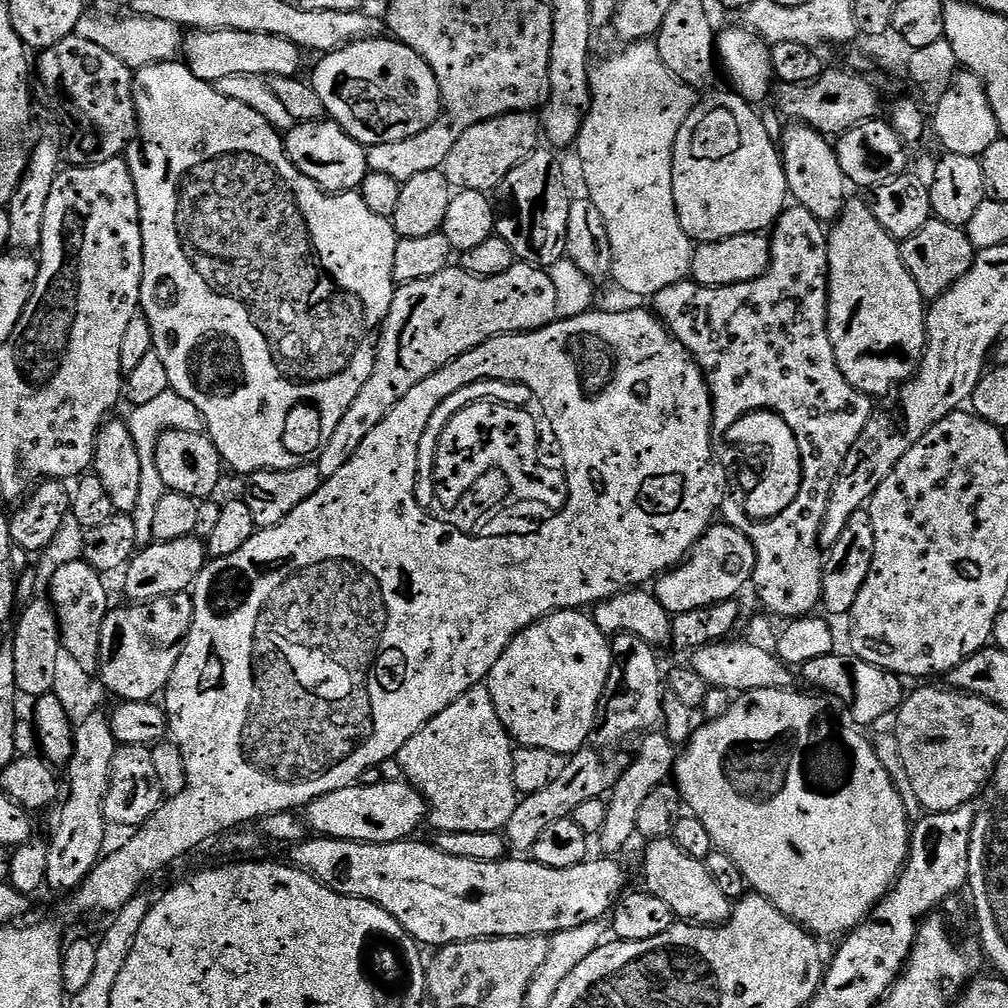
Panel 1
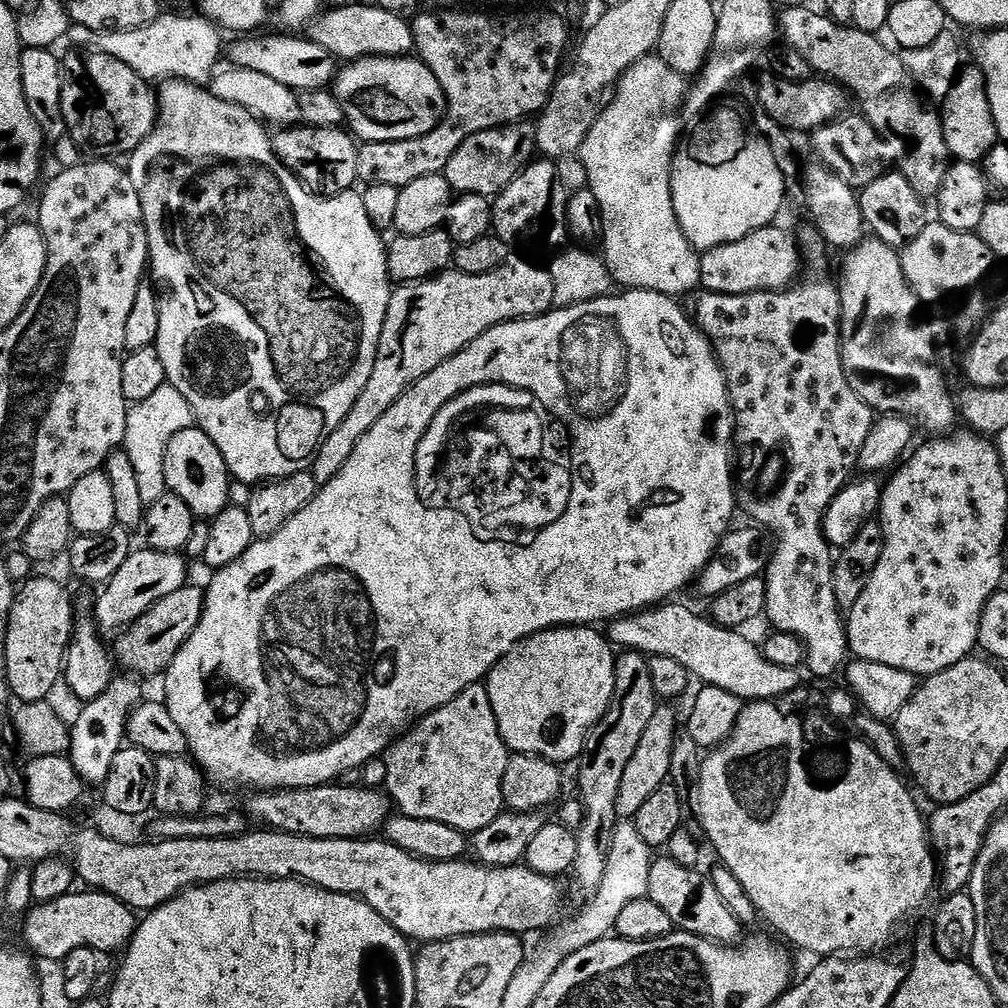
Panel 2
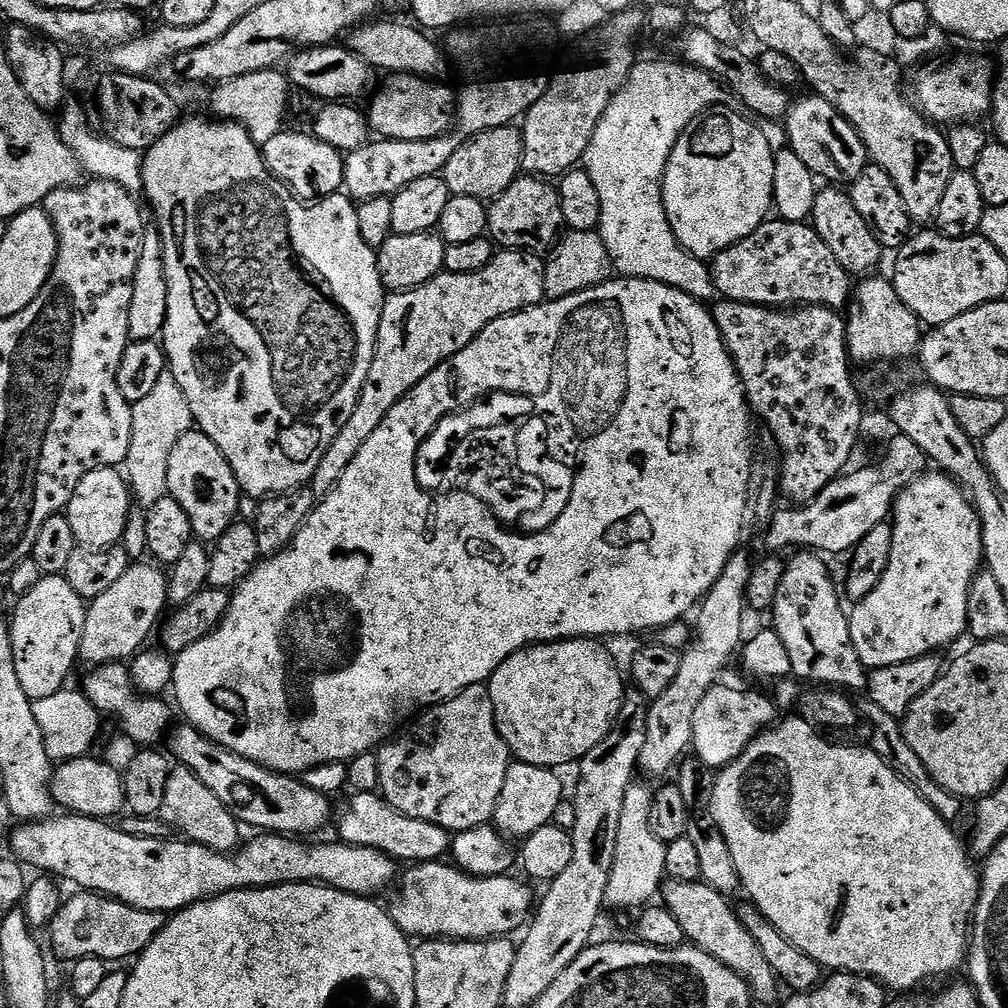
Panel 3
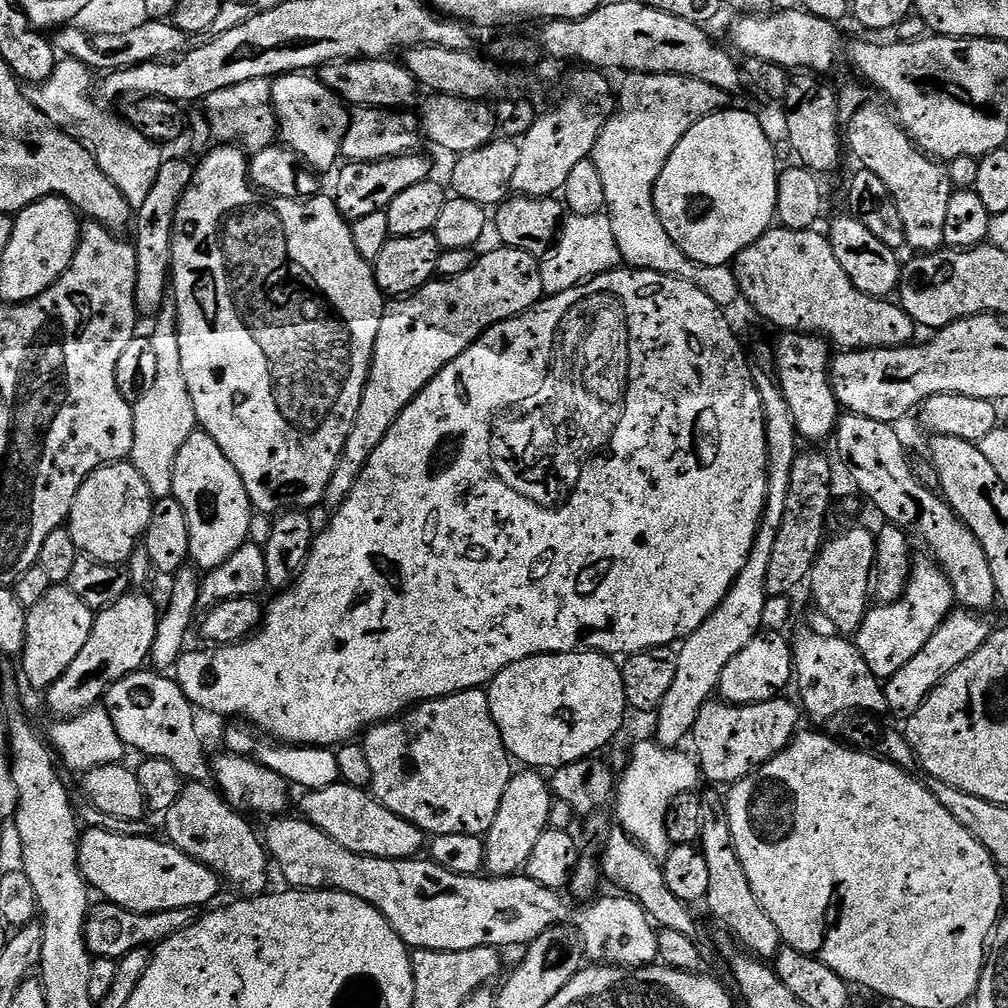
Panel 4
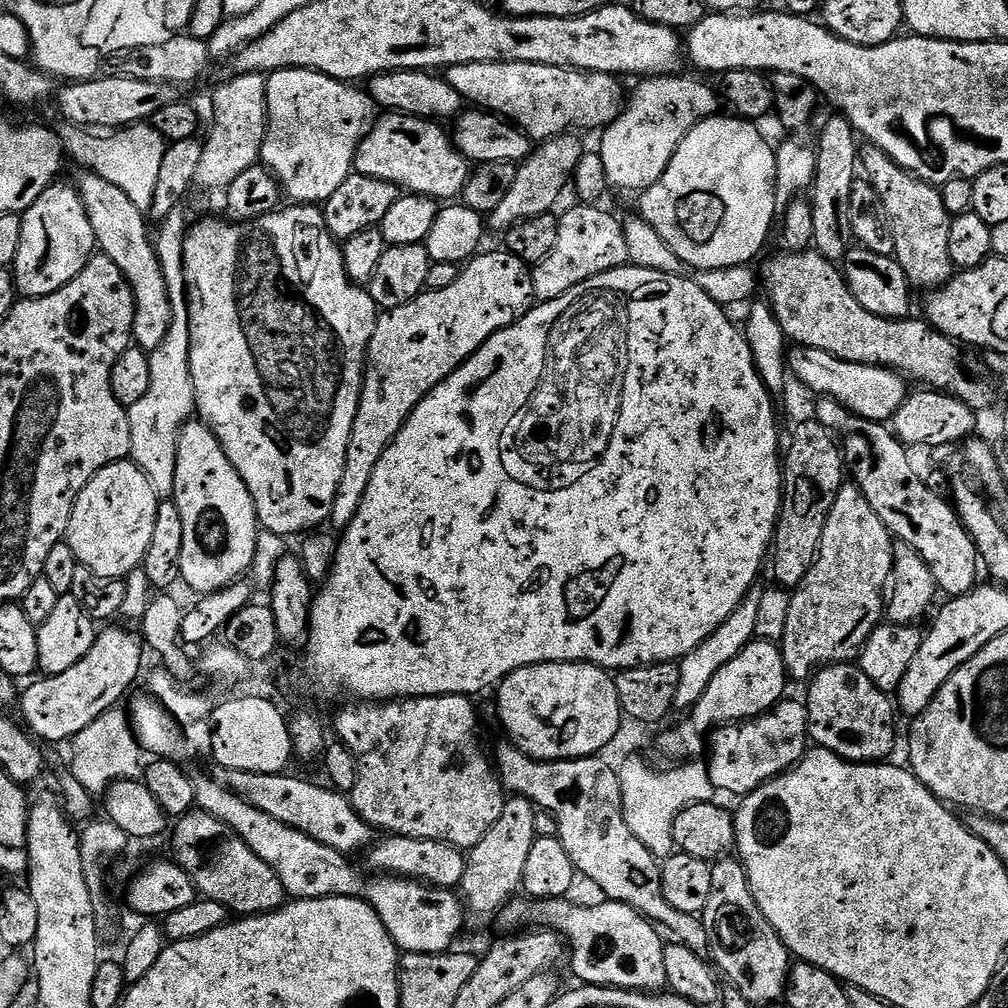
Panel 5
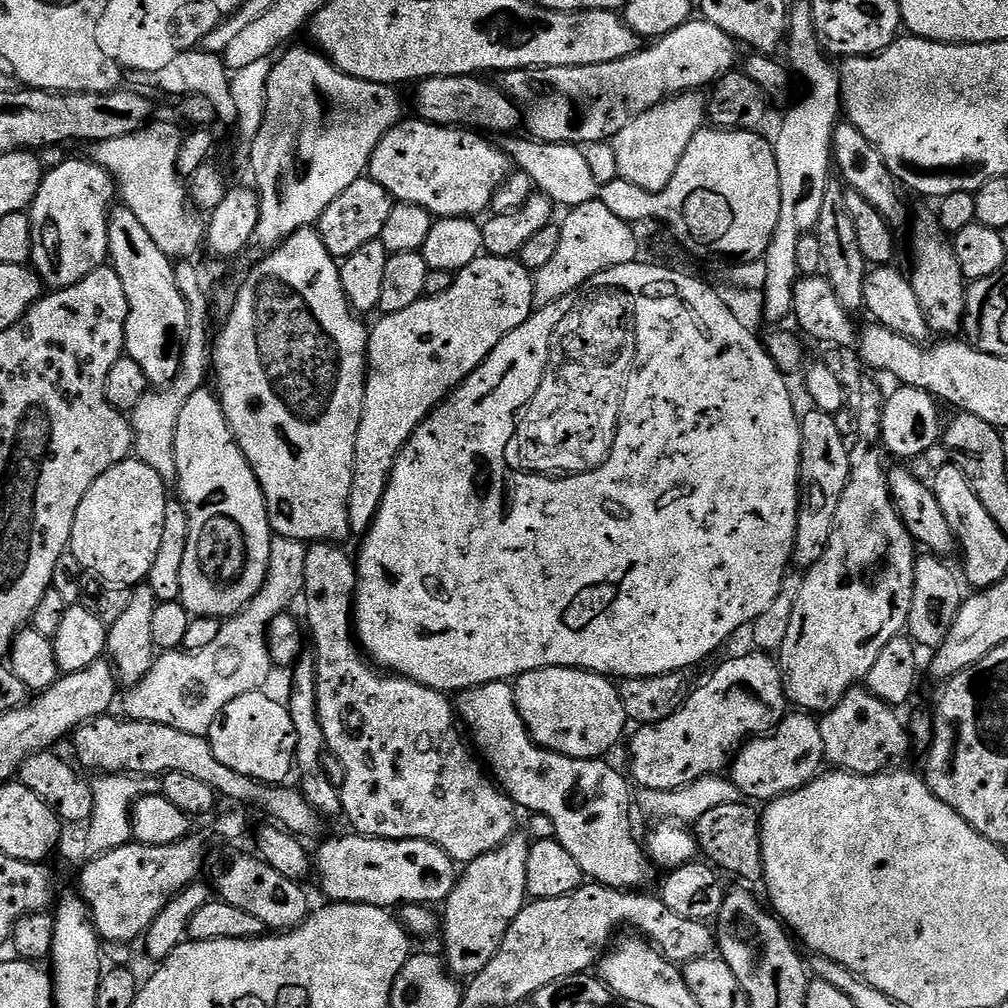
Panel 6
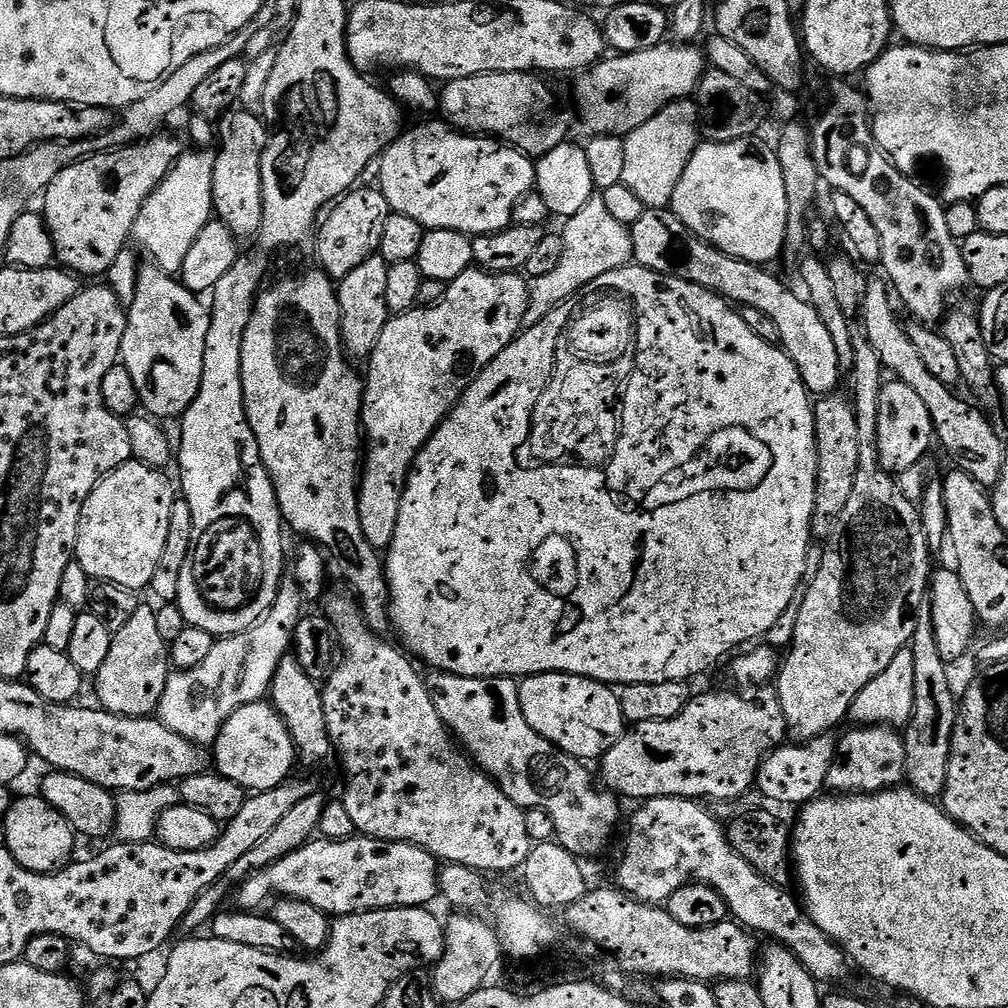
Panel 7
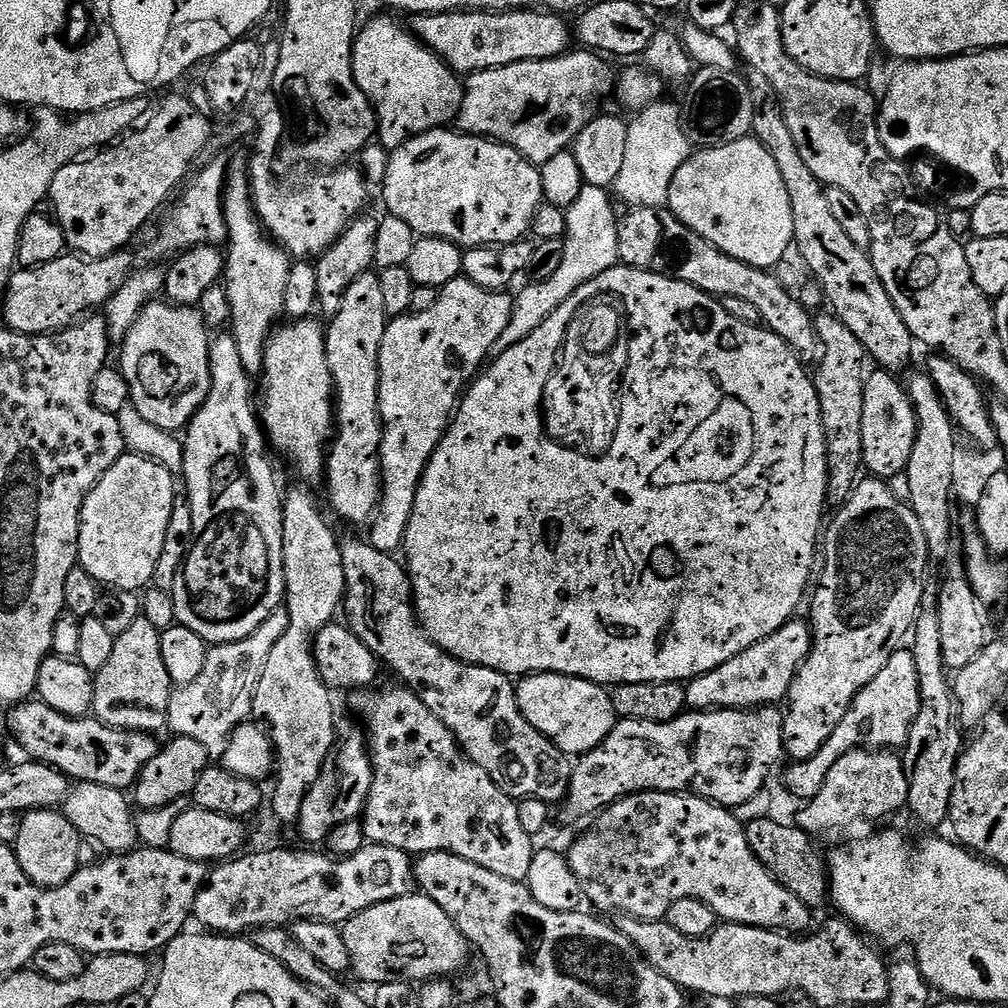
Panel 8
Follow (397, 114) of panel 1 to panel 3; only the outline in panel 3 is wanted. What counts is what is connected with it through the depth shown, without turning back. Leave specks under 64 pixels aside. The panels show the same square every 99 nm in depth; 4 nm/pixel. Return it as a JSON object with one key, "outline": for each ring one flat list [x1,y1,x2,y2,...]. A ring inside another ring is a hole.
{"outline":[[399,74,393,75,391,77,392,80,388,85,385,86,384,89,381,90,380,93,377,94,376,97,372,100,372,105,369,108,366,108,366,115,369,125,374,129,375,135,377,137,383,138,385,140,436,140,442,135,445,135,449,131,448,127,453,127,454,117,456,115,456,110,458,107,458,96,455,91,451,92,450,89,447,88,447,83,444,82,433,82,431,80,421,80,418,76,402,76]]}

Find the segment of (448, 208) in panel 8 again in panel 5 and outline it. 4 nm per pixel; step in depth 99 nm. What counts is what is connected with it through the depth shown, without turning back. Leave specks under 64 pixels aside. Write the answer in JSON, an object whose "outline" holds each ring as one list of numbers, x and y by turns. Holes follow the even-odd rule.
{"outline":[[385,113,359,144,353,169,357,175,389,181,417,196,431,196,437,202,455,201,468,185,470,164,441,128,439,123,417,116]]}

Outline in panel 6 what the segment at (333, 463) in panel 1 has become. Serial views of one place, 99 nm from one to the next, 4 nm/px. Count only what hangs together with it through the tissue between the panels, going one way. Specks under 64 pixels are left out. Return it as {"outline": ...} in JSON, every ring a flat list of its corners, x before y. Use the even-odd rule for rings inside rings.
{"outline":[[481,254,477,256,474,262,470,262,465,268,461,268,459,272,455,273,452,285,442,294,438,294,437,296,424,296,414,301,410,306,406,306,406,310,398,310,397,312,381,315,379,317,381,320,378,321,376,325,371,325,368,333,364,405,362,406,362,414,360,415,356,445,354,446,354,478,352,479,352,493,348,499,348,521,350,522,353,533,367,533,369,526,372,524,372,519,376,517,376,512,380,509,384,491,388,488,388,478,392,475,392,468,396,464,396,459,400,456,400,451,404,449,404,445,407,444,408,440,412,437,413,432,419,428,420,423,428,417,437,404,441,403,453,390,459,388,460,383,491,354,494,346,498,346,498,342,502,342,502,338,506,334,510,334,515,328,527,322,528,317,531,316,534,311,532,295,534,295,536,291,538,291,538,288,534,283,533,273,526,265,520,263,519,259,510,256]]}

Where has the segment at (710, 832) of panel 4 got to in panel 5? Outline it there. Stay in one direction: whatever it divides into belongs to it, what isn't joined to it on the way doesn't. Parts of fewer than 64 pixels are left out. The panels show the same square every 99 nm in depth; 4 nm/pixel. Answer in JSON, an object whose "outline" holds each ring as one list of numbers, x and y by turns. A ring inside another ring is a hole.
{"outline":[[721,858,712,864,714,890,706,909,707,915,712,915,710,928,714,933,714,944,720,947,720,958,716,961,719,971,732,982,733,989,743,992,753,1006,772,1004,775,1000,783,1001,788,991,788,973,790,971,790,953,784,945,784,939,774,930,774,926,766,918,766,914,758,906,754,898,754,890,748,881,748,872,743,863,736,858]]}

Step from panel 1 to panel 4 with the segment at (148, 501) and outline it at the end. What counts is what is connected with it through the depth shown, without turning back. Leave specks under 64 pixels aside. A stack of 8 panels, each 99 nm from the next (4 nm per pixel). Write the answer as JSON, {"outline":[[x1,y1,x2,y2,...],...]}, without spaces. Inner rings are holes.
{"outline":[[175,303,163,304,156,323,150,335,150,343,154,358,158,358,158,378,154,378,154,386,150,386,146,398,139,400,132,410,134,446,130,462,138,474,146,478,146,486,150,486,152,497,166,500,172,496,172,475,178,450,182,450,182,442,186,442,186,438,197,431,198,425,190,390,186,390,186,374,182,374,182,349,178,346]]}

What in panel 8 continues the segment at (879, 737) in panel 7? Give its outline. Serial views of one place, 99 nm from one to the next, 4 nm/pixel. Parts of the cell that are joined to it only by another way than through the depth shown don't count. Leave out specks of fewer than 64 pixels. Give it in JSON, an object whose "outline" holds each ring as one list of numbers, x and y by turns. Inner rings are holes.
{"outline":[[856,748,853,752,842,754,834,766,830,766,830,774,826,774,822,790,812,800,807,801,807,808,798,819,799,827,809,836,819,838,828,832,828,828,856,828,859,824,876,824,887,816,892,816,905,803,904,766,901,757,892,750,869,750]]}

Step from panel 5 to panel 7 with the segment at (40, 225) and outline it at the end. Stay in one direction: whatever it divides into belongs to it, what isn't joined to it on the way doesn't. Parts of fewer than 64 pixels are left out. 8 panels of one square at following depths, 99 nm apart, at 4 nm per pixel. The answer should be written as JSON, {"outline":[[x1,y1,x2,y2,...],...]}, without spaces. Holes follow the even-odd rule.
{"outline":[[157,134,119,150,85,156,49,182,42,196,42,215,52,236,55,259,67,271,81,277,100,278,116,267,118,254,125,251,124,243,132,236,132,227,146,198,181,155,175,138,164,135]]}

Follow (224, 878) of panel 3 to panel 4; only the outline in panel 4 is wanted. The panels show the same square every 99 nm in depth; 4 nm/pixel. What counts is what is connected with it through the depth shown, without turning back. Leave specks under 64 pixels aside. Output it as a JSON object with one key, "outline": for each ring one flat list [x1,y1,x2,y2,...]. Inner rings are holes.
{"outline":[[88,828,79,837,78,862,80,872,93,893,101,892,103,899,109,904,116,904,128,912,165,912,179,908,203,909,222,889,222,881,215,872,210,871,202,862,190,858,182,850,178,850,171,842,163,839,151,840,148,836,123,836,117,830,107,828]]}

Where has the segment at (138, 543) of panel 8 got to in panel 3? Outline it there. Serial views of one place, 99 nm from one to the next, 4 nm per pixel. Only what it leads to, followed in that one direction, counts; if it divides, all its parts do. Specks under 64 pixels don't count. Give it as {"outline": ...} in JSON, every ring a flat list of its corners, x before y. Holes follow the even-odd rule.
{"outline":[[99,468,80,480,78,490,66,509,79,547,103,550,117,547,123,541,127,520,134,511,134,497,127,479,118,473,116,468]]}

